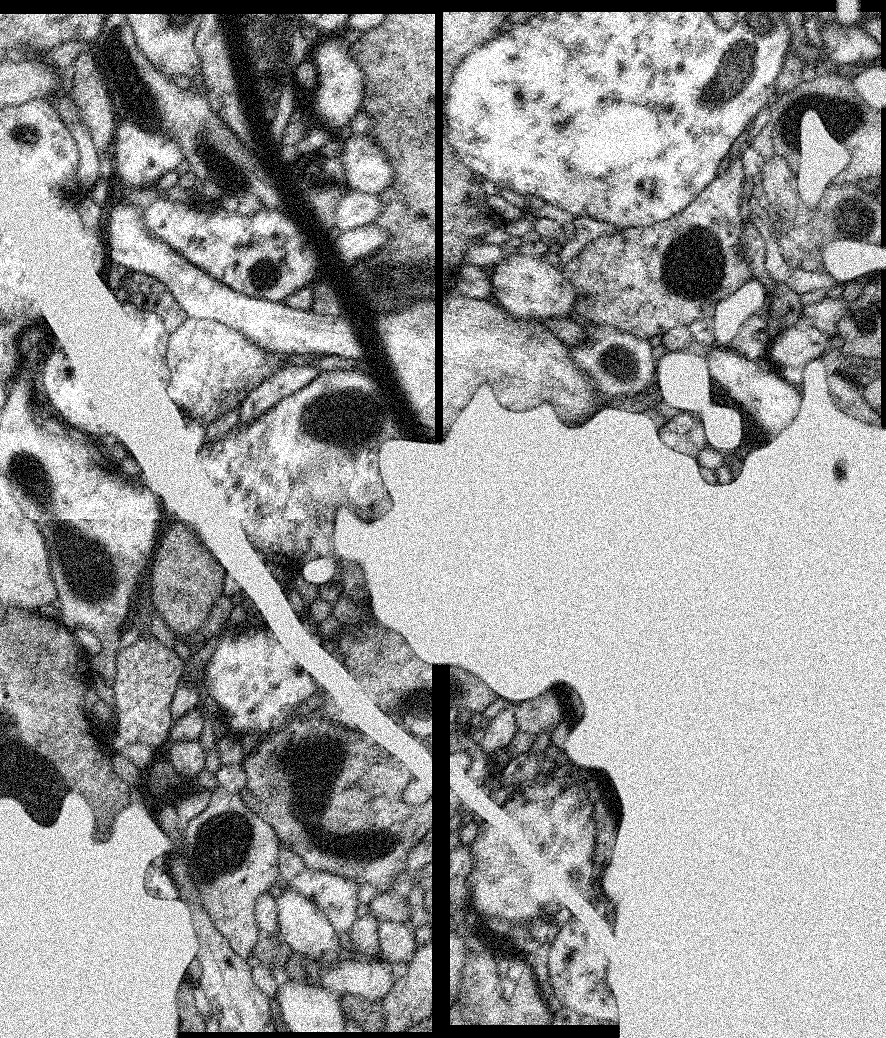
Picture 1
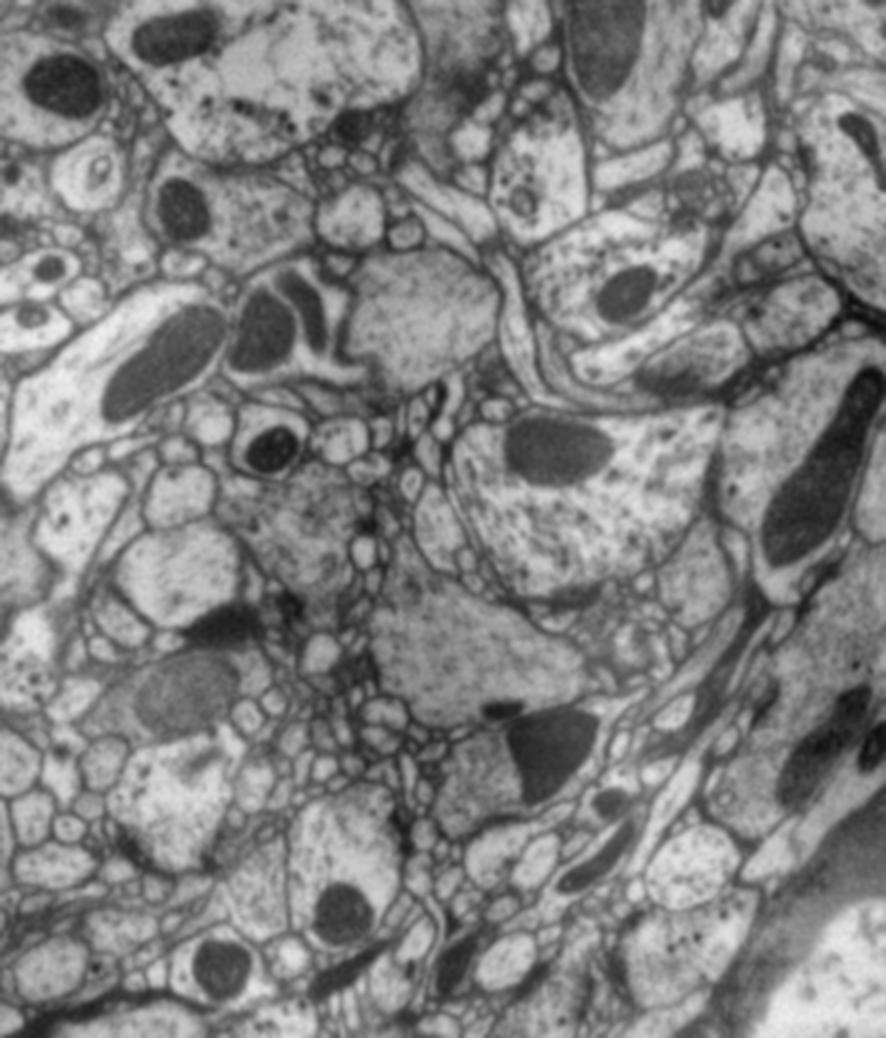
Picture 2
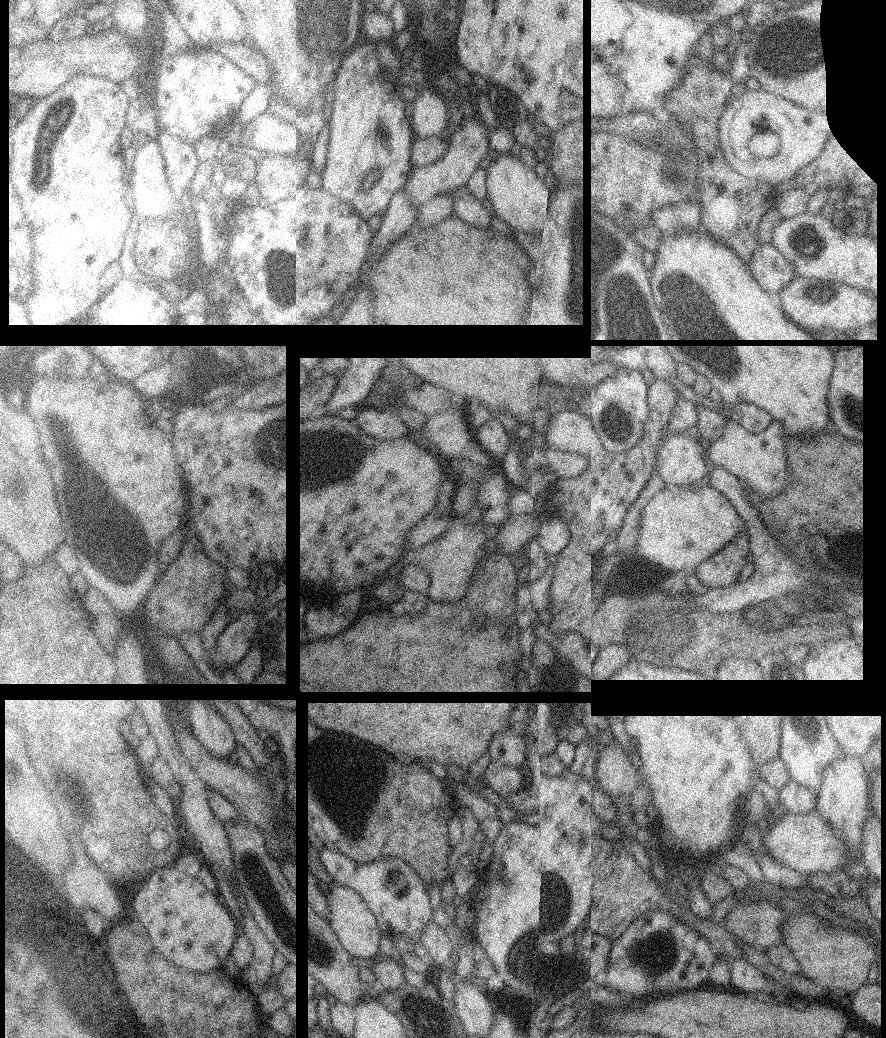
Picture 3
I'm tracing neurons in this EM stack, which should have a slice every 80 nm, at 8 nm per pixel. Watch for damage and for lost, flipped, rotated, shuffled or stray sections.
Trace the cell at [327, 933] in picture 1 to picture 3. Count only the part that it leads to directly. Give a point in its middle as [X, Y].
[352, 921]

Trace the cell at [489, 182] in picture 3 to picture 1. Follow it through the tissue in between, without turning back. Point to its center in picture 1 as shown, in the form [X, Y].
[533, 291]

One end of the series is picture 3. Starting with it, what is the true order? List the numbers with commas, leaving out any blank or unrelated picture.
3, 2, 1

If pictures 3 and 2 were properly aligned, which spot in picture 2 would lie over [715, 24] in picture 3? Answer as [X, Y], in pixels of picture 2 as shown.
[139, 69]

